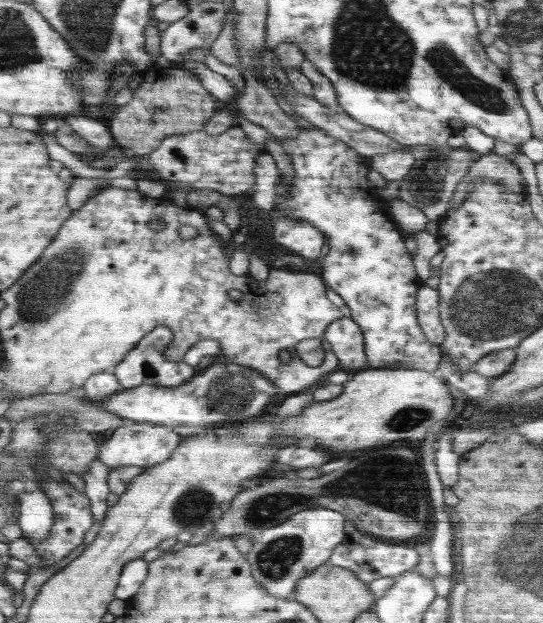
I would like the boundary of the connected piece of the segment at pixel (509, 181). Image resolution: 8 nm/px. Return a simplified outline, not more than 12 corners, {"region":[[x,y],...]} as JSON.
{"region":[[492,152],[470,165],[446,211],[454,211],[474,178],[498,180],[510,192],[527,193],[512,157]]}

